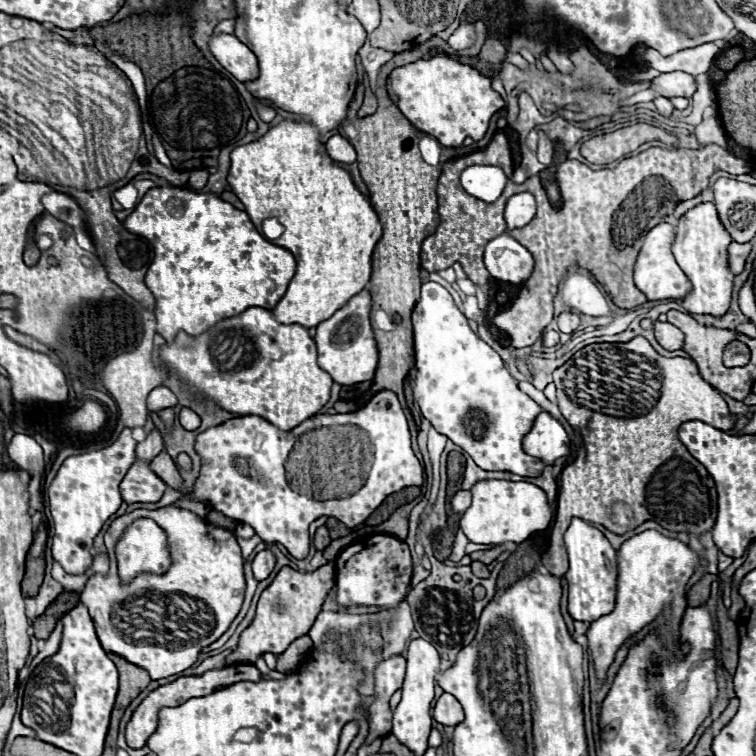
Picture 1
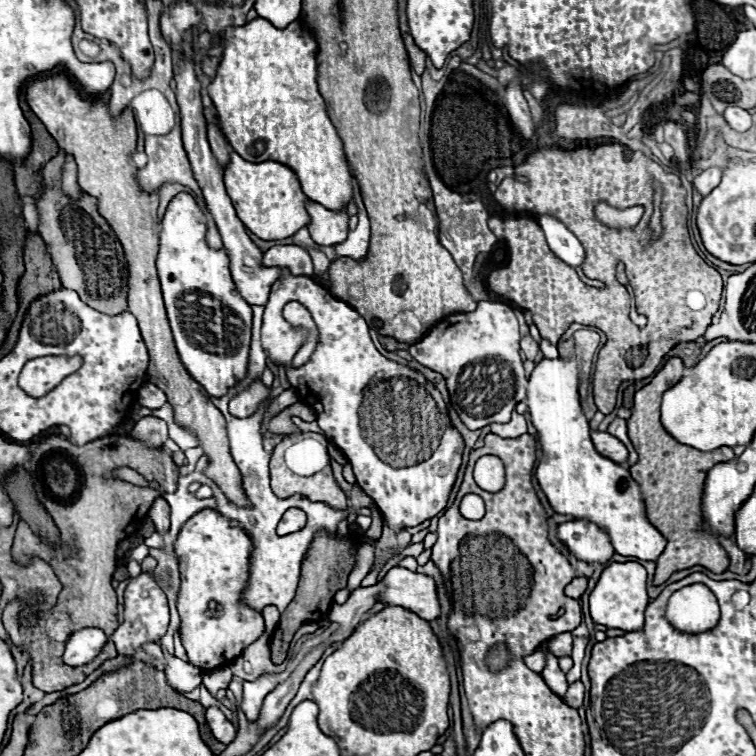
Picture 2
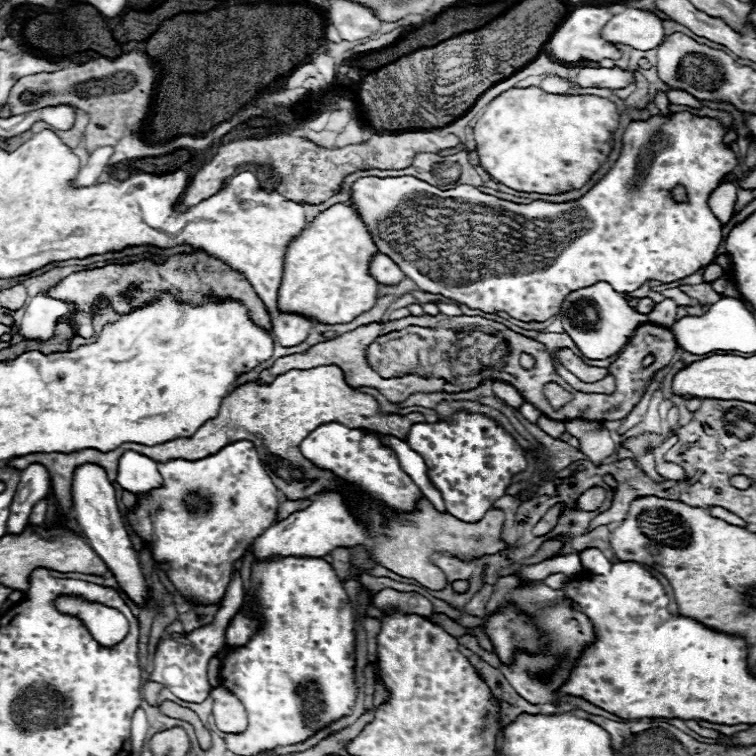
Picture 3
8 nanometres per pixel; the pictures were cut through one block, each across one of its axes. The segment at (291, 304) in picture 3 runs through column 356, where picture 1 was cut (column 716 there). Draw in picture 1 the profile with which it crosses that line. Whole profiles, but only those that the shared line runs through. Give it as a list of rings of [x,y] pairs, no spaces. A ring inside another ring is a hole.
[[[712,202],[698,204],[678,218],[672,252],[692,284],[692,290],[686,294],[682,302],[682,306],[690,314],[712,314],[712,316],[726,314],[732,300],[732,280],[734,280],[734,274],[730,274],[728,270],[728,254],[726,254],[726,246],[730,242],[732,238],[718,220],[716,206]]]

